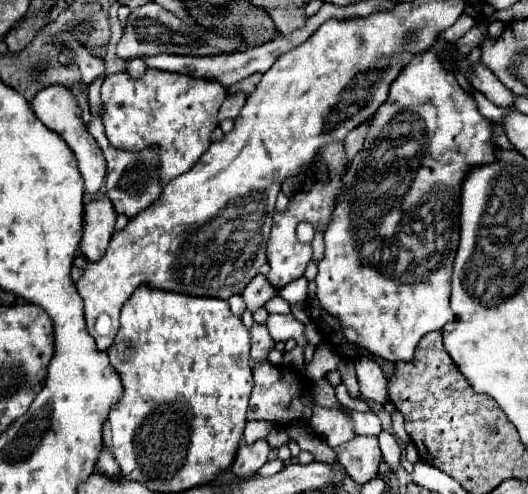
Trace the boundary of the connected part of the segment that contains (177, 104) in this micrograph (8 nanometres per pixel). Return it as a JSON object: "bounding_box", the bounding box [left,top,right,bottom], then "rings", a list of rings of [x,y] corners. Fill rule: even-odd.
{"bounding_box":[100,68,228,184],"rings":[[[146,68],[142,78],[132,78],[126,70],[108,74],[102,82],[100,98],[104,106],[106,138],[118,150],[138,152],[144,148],[158,148],[160,152],[172,152],[180,148],[180,154],[158,154],[158,178],[168,184],[174,176],[190,170],[202,152],[210,146],[210,134],[218,126],[218,108],[222,106],[228,90],[212,80],[192,78],[186,74],[162,72]],[[132,104],[148,104],[148,114],[132,114]]]}

